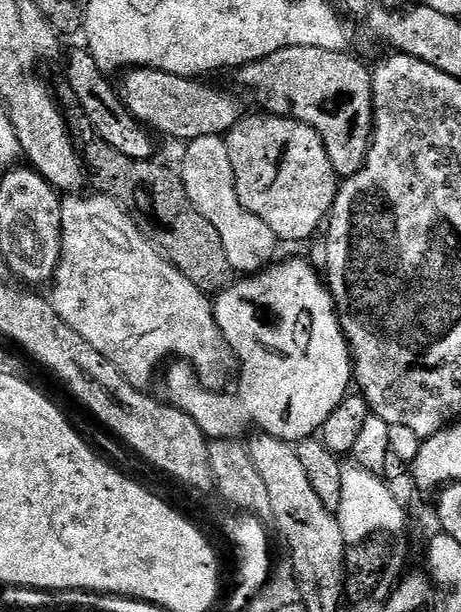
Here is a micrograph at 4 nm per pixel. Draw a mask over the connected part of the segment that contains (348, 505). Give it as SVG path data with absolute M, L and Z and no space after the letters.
M349 460L341 465L340 483L343 487L340 493L340 504L336 508L337 523L343 533L345 544L350 546L361 545L362 542L381 536L377 534L401 535L407 528L407 514L399 499L393 494L389 485L378 473L371 472Z

